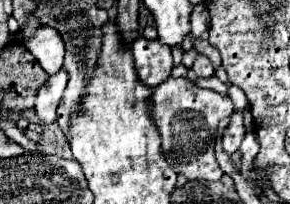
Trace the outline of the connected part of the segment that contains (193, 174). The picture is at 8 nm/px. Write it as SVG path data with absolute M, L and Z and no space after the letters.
M169 77L161 85L153 87L151 117L161 133L161 147L165 161L175 169L175 173L187 179L217 181L223 171L215 161L215 135L217 123L233 113L233 103L229 95L215 93L211 89L201 89L187 77Z

